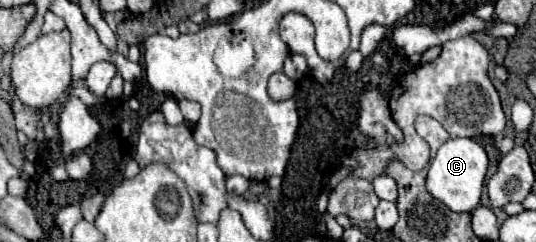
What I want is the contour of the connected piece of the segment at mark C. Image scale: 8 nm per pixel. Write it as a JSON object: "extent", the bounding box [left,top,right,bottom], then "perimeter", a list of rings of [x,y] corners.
{"extent":[426,139,488,213],"perimeter":[[[450,139],[438,149],[436,157],[430,163],[426,187],[432,197],[436,197],[452,211],[472,213],[480,203],[486,171],[488,171],[488,155],[482,145],[478,145],[474,139]]]}

